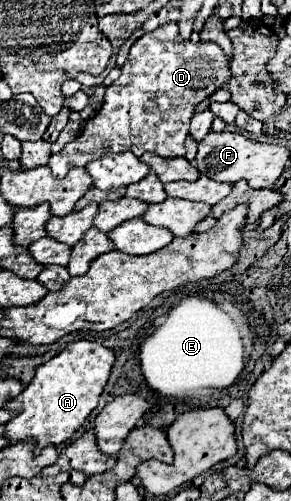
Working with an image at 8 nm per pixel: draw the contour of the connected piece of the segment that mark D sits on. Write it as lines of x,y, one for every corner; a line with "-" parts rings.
176,23
144,33
130,47
122,75
106,87
100,111
86,121
82,133
72,143
50,155
48,167
52,175
62,179
72,167
86,167
106,153
132,151
140,157
152,151
160,157
184,157
184,139
194,107
220,89
228,75
228,59
216,43
182,41

